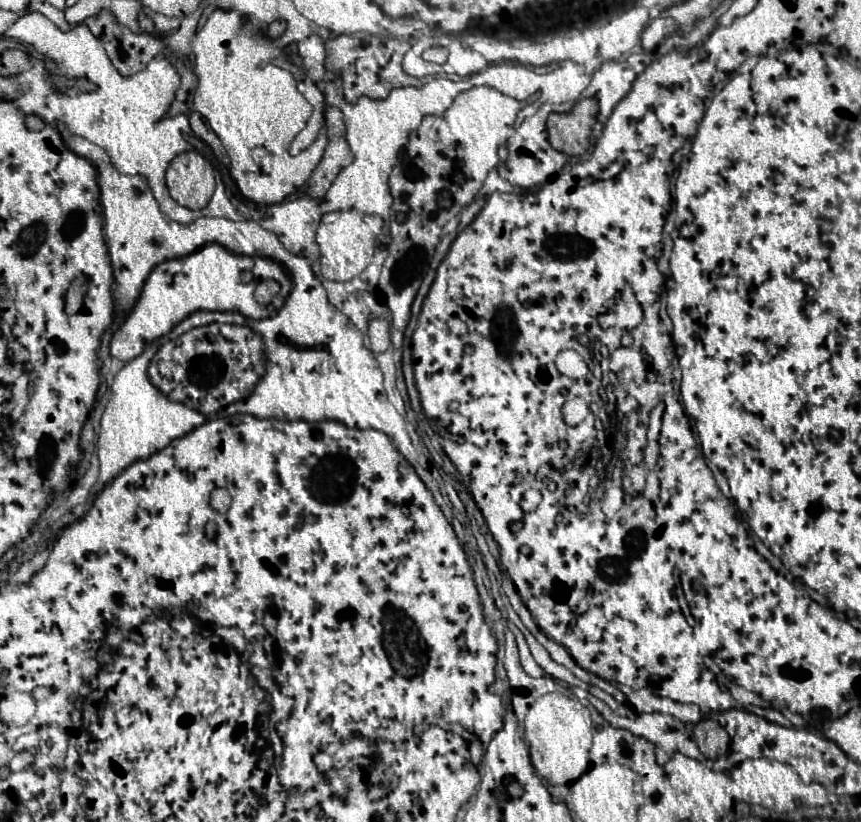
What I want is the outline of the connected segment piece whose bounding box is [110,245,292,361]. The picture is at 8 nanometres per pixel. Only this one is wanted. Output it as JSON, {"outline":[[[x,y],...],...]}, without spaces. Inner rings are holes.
{"outline":[[[208,245],[200,251],[186,255],[184,259],[164,261],[152,269],[150,277],[146,279],[140,291],[140,297],[134,309],[130,311],[122,327],[114,333],[110,341],[110,355],[120,361],[130,361],[138,357],[138,353],[142,353],[146,345],[166,335],[174,325],[178,325],[190,313],[200,311],[200,309],[202,311],[238,311],[248,319],[272,317],[284,305],[290,287],[292,283],[290,283],[288,273],[276,261],[268,257],[236,255],[220,245]],[[266,279],[274,279],[276,283],[280,283],[280,291],[270,303],[262,305],[256,301],[254,291]]]}

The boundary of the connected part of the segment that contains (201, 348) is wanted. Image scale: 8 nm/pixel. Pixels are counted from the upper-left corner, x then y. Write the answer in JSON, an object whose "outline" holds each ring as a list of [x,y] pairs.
{"outline":[[[212,323],[186,331],[164,343],[148,365],[150,383],[156,385],[170,401],[186,403],[212,415],[224,405],[250,395],[264,369],[264,341],[246,325]]]}

